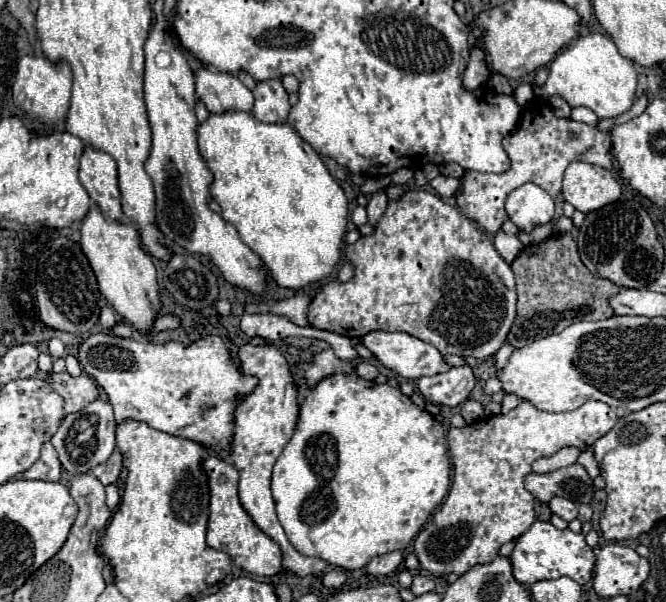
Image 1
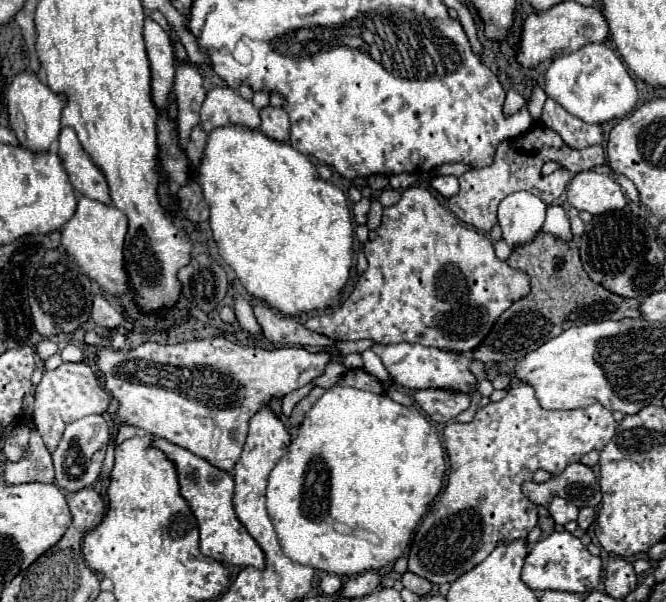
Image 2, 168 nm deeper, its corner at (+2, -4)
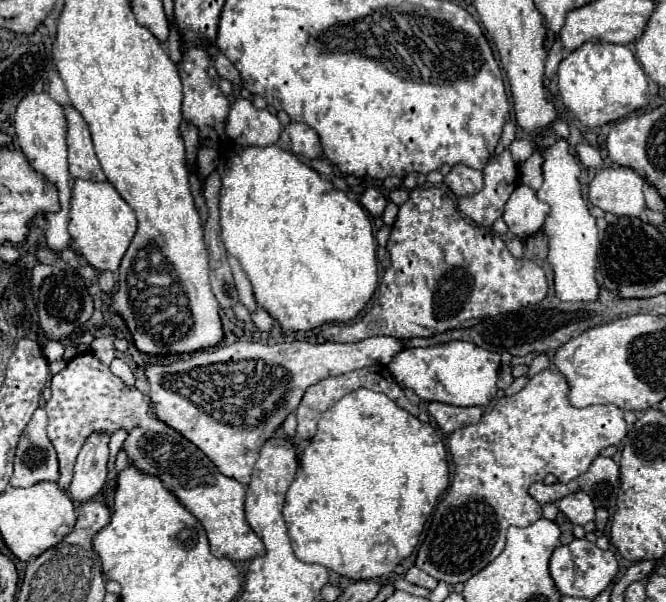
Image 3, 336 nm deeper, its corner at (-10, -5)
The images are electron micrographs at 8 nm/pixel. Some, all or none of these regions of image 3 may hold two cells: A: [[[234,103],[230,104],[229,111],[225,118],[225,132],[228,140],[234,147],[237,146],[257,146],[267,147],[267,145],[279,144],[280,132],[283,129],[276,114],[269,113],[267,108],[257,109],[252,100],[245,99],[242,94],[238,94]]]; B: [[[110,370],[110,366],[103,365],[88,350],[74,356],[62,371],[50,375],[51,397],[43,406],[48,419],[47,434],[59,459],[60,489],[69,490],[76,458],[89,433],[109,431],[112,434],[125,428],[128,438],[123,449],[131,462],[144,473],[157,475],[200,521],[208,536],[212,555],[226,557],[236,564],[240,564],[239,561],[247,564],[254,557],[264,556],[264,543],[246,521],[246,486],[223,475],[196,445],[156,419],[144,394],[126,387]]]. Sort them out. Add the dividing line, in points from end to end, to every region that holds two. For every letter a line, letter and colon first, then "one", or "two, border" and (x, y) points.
A: one
B: one

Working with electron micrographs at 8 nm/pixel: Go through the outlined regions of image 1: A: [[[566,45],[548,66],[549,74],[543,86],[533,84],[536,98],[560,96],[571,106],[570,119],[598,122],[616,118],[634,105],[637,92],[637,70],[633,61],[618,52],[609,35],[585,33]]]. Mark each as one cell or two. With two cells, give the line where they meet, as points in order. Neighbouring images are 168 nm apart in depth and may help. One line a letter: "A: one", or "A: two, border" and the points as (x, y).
A: two, border (571, 107), (585, 106), (601, 118)

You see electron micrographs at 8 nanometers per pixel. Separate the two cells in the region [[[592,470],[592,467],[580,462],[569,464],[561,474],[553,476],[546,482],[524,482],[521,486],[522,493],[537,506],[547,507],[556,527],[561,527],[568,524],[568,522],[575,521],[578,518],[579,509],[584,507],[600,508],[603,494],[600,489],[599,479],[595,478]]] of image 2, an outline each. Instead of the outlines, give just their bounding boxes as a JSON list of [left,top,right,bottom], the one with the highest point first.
[[522,464,603,509],[547,496,579,527]]

